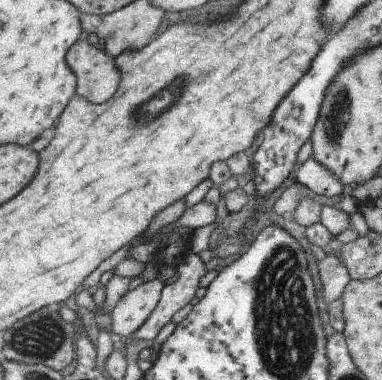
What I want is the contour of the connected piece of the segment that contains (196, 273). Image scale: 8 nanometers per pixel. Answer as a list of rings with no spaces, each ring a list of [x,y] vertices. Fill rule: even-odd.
[[[191,253],[177,269],[180,278],[164,289],[164,296],[155,313],[131,337],[134,339],[157,339],[159,333],[175,319],[179,311],[183,311],[195,297],[201,285],[201,279],[207,273],[205,261],[197,259]]]

